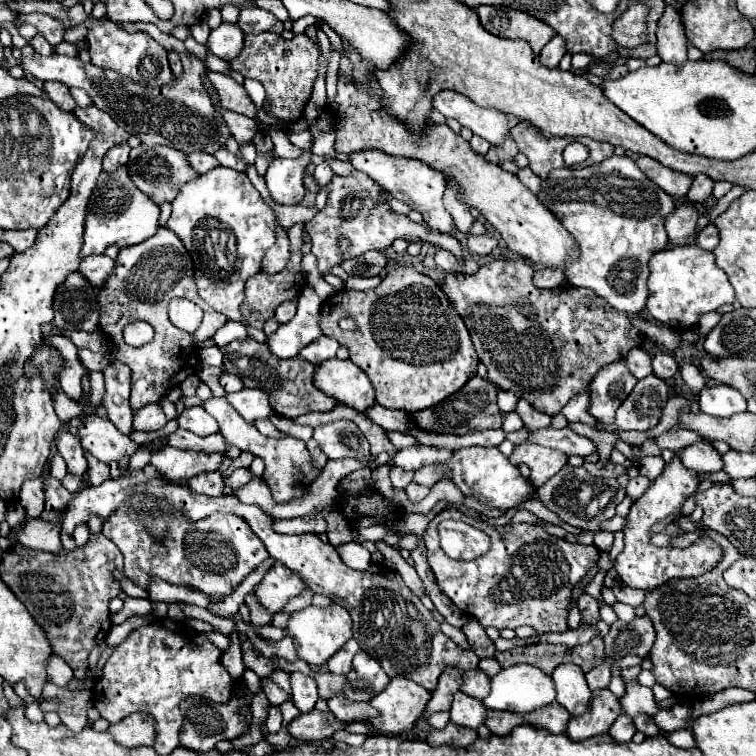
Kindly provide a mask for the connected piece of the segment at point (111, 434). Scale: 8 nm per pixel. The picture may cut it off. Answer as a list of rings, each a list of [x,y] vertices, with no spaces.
[[[88,369],[85,370],[81,380],[83,395],[81,395],[81,399],[77,399],[79,407],[83,409],[83,413],[79,417],[79,439],[81,439],[83,449],[89,451],[99,461],[103,461],[103,463],[119,461],[125,455],[133,455],[139,445],[133,443],[127,435],[119,433],[111,425],[111,421],[103,419],[97,413],[97,407],[91,405],[91,401],[89,401],[89,395],[91,395],[90,373]]]

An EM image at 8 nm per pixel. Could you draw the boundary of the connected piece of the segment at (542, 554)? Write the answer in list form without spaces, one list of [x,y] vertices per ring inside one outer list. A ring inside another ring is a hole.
[[[449,507],[441,513],[445,519],[457,519],[475,525],[491,539],[491,547],[485,555],[473,561],[453,561],[439,545],[437,525],[441,519],[433,519],[425,529],[427,561],[435,575],[439,589],[467,615],[477,617],[483,627],[509,627],[521,625],[533,627],[537,633],[563,633],[569,629],[567,617],[573,607],[573,587],[595,565],[599,551],[595,545],[569,543],[557,539],[533,523],[517,523],[505,527],[489,527],[483,521],[461,515],[459,509]]]

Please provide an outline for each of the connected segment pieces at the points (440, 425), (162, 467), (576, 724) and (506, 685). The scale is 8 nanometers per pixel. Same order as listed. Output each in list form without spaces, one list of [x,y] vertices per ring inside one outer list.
[[[475,375],[473,379],[467,381],[467,385],[453,393],[449,399],[423,409],[419,413],[413,413],[413,421],[425,429],[425,431],[437,431],[437,433],[455,433],[455,435],[465,435],[471,431],[483,431],[483,429],[501,429],[503,423],[503,413],[497,407],[497,387],[489,383],[487,379],[481,379]]]
[[[167,447],[163,451],[153,453],[151,465],[173,483],[185,483],[193,475],[201,471],[219,471],[219,465],[223,461],[221,453],[193,453],[193,449],[175,449]]]
[[[597,689],[591,697],[589,709],[579,717],[569,719],[567,735],[573,741],[583,741],[607,733],[619,715],[621,715],[619,699],[609,689]]]
[[[513,665],[491,679],[491,693],[483,699],[487,709],[535,711],[555,701],[553,679],[533,665]]]

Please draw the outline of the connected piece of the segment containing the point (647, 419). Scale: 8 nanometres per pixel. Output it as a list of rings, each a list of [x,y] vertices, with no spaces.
[[[652,373],[641,379],[625,403],[617,409],[615,427],[619,431],[649,431],[659,419],[667,403],[667,383]]]

